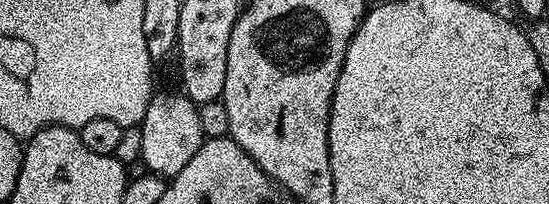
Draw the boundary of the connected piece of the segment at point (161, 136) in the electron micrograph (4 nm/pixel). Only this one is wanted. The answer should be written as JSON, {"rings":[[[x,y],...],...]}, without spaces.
{"rings":[[[173,91],[154,94],[147,105],[147,113],[139,124],[141,133],[141,158],[144,170],[162,177],[172,177],[199,153],[205,134],[199,126],[198,104],[192,103],[188,95]]]}

